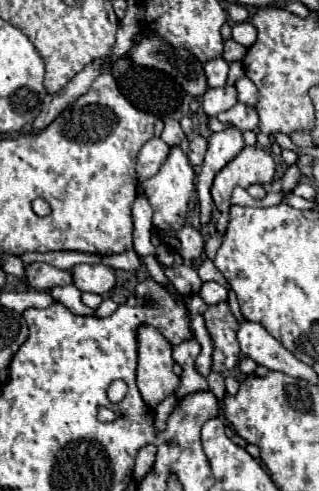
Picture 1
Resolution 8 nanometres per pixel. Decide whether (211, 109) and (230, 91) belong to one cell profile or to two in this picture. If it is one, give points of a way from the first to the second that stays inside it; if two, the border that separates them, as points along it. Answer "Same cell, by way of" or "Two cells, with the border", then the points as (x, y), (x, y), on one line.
Same cell, by way of (222, 106)

